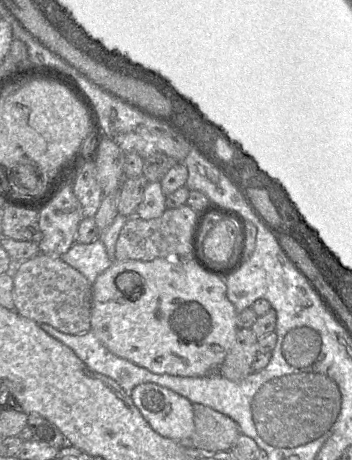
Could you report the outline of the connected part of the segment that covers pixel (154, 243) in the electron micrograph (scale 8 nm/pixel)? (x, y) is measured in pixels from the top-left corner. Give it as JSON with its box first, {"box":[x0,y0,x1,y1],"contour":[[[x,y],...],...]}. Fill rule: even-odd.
{"box":[115,204,196,261],"contour":[[[188,204],[166,209],[155,219],[143,220],[137,216],[127,219],[115,246],[115,261],[152,261],[156,258],[191,259],[191,235],[196,211]]]}

